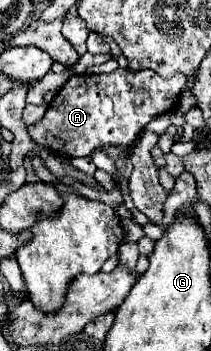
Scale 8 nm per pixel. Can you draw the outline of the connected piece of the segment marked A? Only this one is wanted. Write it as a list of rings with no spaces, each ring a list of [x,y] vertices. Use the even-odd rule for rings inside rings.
[[[119,67],[103,75],[73,75],[49,103],[45,117],[29,127],[29,135],[39,145],[67,157],[87,157],[95,149],[105,149],[109,143],[127,149],[151,119],[177,107],[185,85],[187,77],[183,77],[183,73],[159,77],[151,69],[131,71]]]

